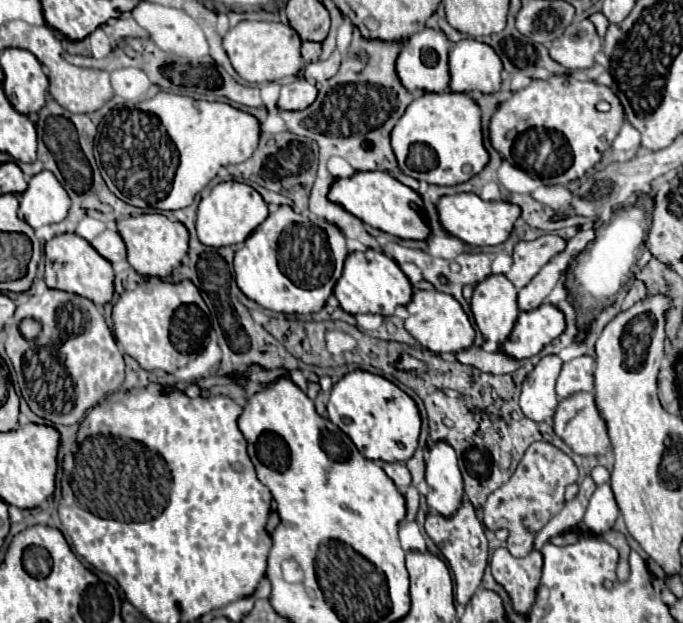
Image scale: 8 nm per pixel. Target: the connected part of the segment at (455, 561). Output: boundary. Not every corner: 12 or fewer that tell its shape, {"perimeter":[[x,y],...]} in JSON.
{"perimeter":[[472,504],[424,528],[454,574],[466,606],[488,564],[488,542]]}

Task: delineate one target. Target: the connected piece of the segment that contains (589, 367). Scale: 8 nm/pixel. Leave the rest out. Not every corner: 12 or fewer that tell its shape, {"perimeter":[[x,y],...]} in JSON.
{"perimeter":[[580,356],[562,366],[560,398],[594,390],[594,360]]}

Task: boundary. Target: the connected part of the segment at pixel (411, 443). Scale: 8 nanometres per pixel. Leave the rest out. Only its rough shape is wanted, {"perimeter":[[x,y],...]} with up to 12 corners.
{"perimeter":[[354,370],[328,416],[370,460],[406,462],[418,446],[416,402]]}

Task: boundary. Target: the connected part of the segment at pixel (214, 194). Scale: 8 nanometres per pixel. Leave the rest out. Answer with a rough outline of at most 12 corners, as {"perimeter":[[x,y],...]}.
{"perimeter":[[220,182],[198,204],[204,246],[234,246],[266,220],[252,186]]}

